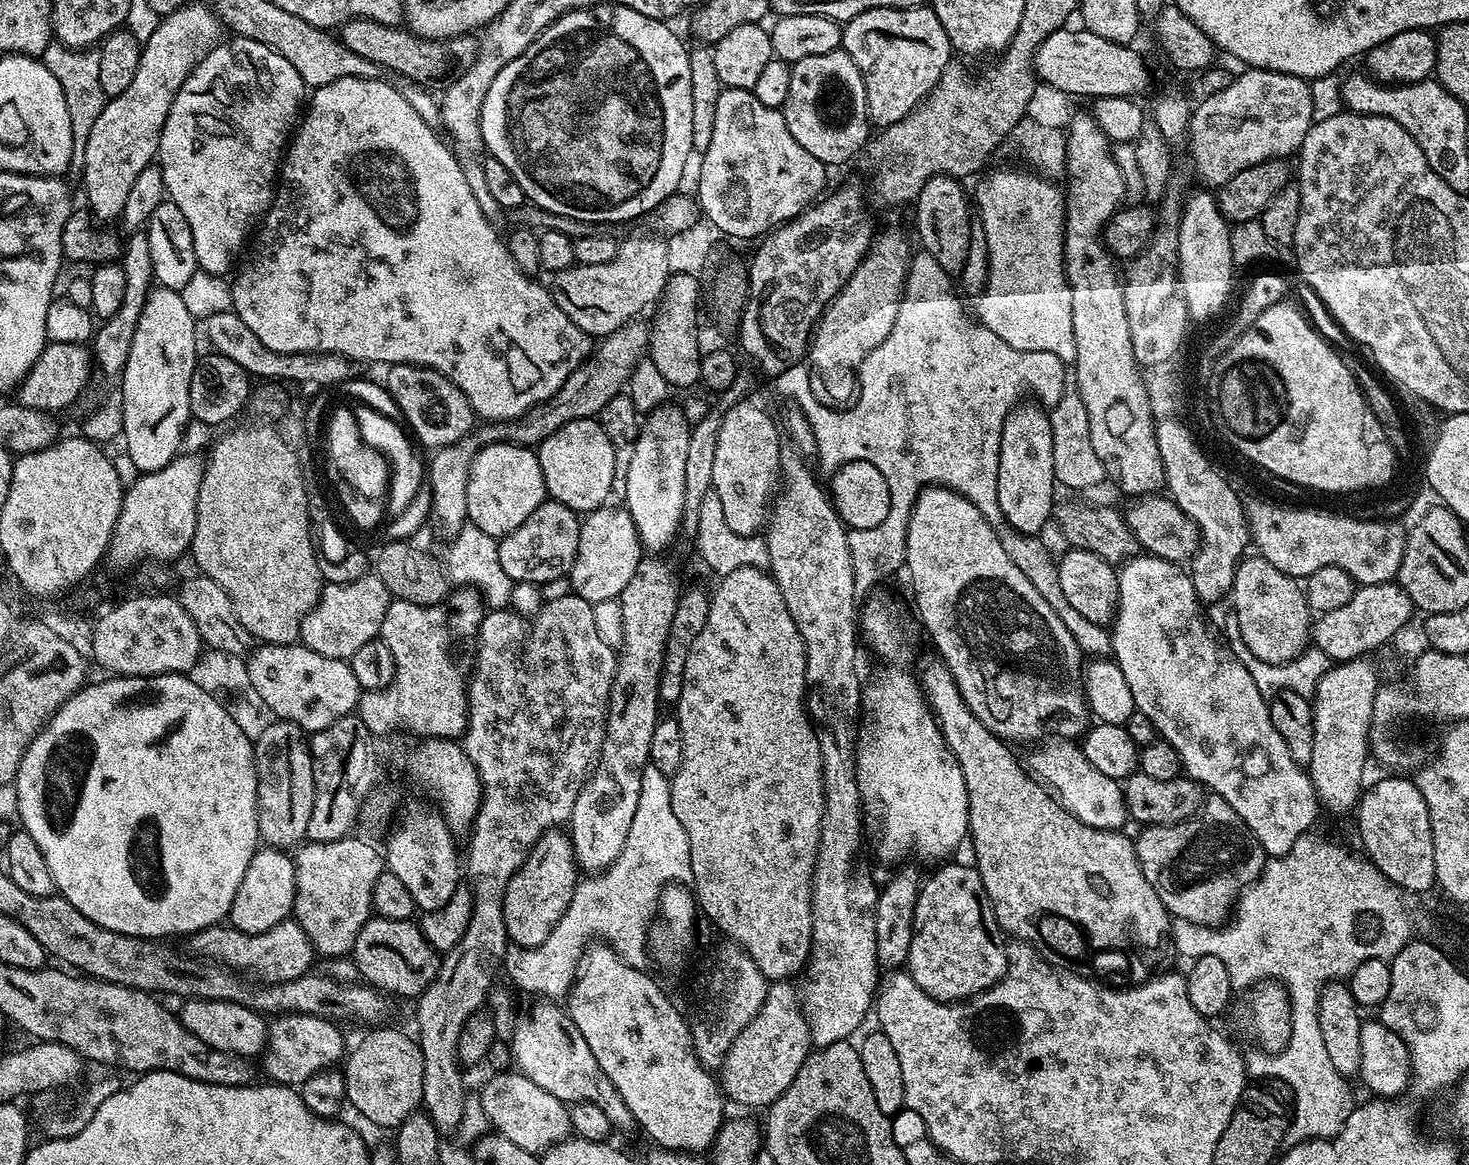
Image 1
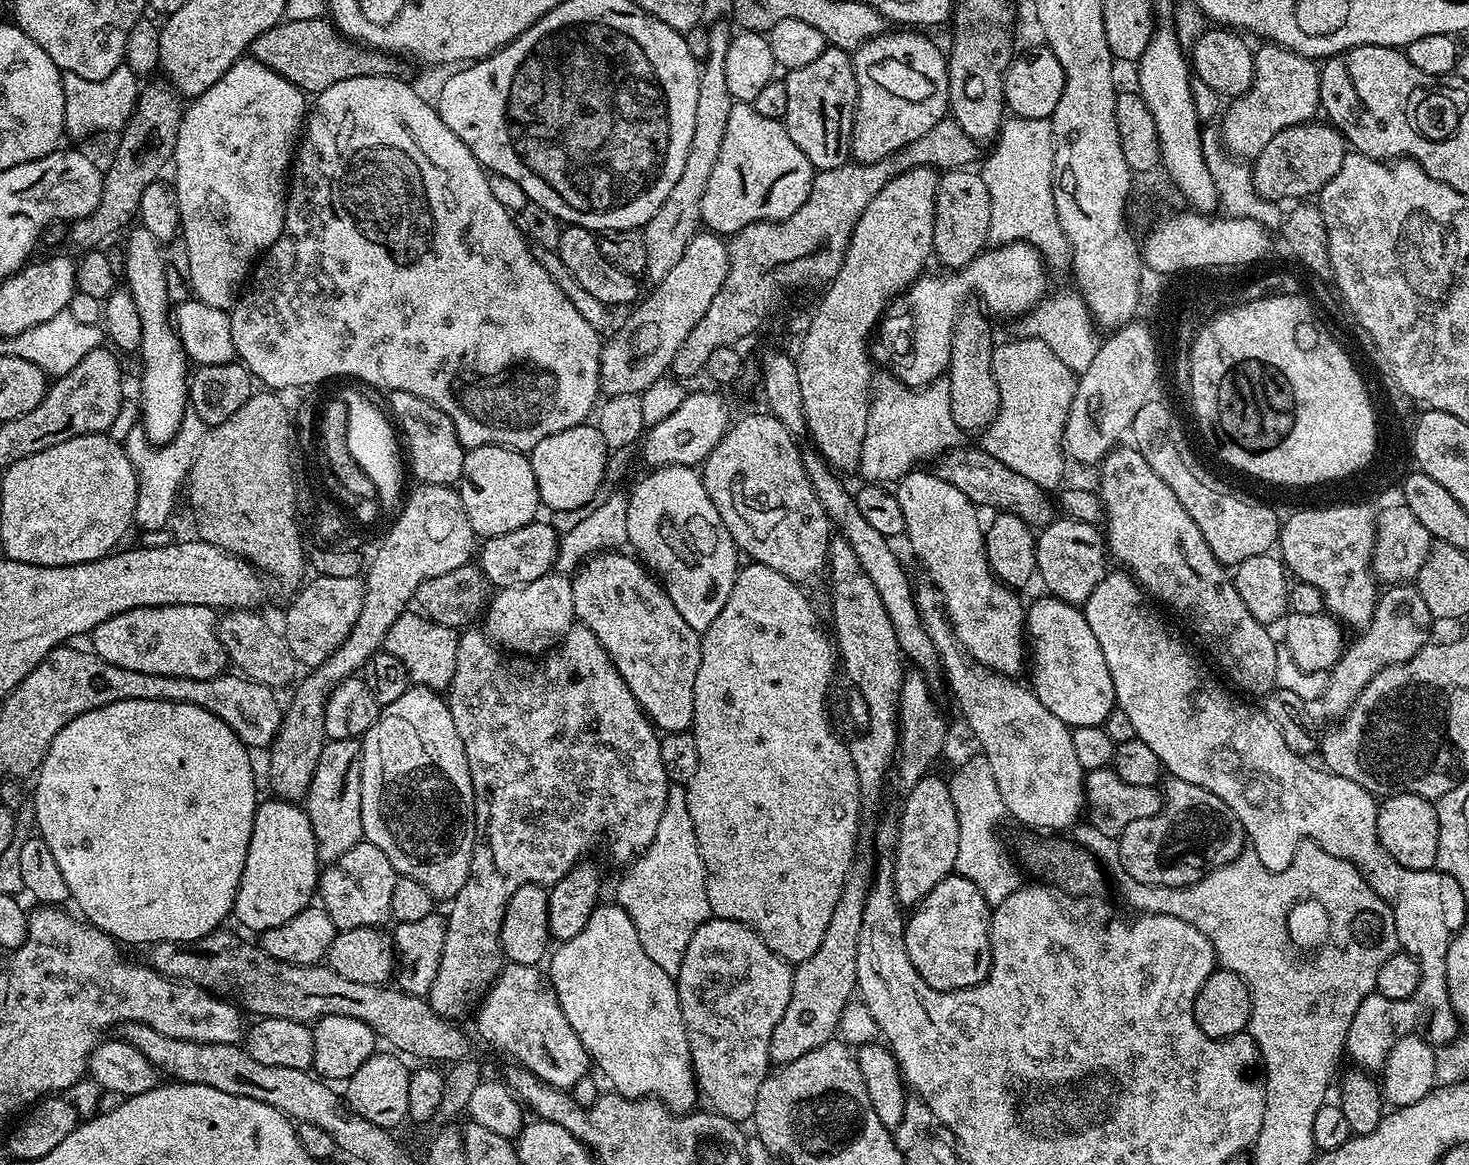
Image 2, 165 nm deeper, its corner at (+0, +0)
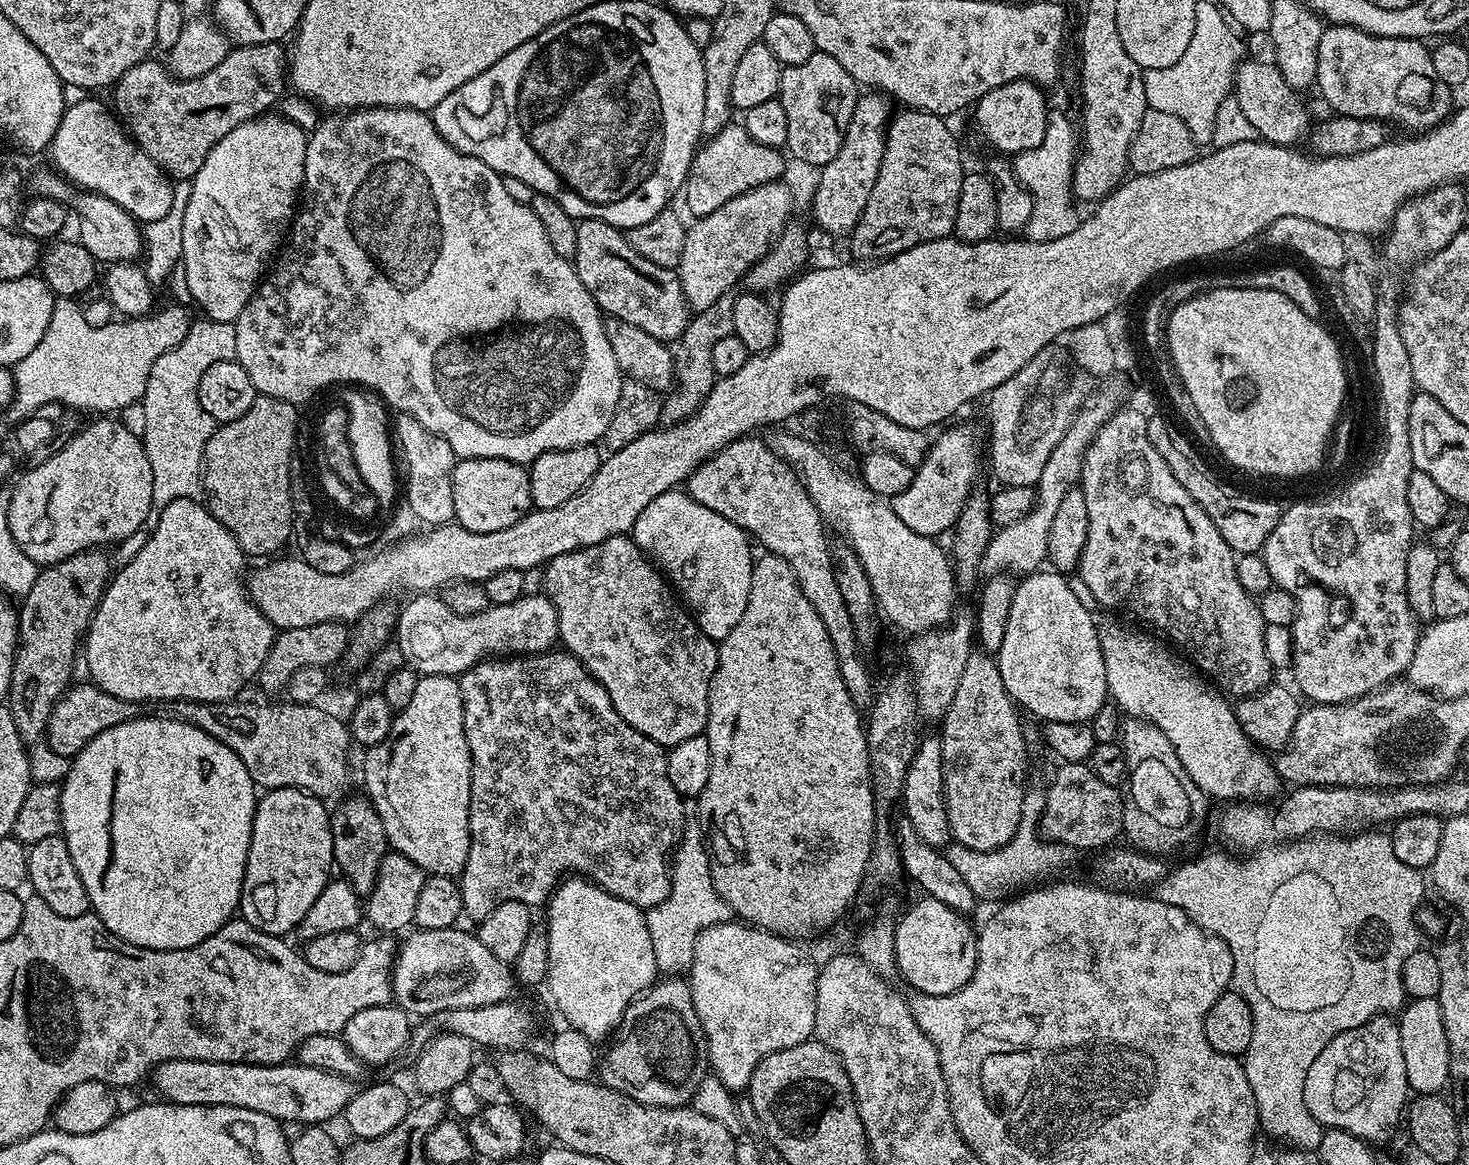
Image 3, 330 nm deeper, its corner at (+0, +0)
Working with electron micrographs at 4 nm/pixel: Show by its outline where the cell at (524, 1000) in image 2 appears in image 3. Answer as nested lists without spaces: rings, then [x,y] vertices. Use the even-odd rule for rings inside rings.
[[[453,926],[442,930],[412,930],[404,938],[392,964],[392,994],[395,1003],[409,1017],[430,1018],[442,1010],[490,1006],[513,995],[513,969],[505,961],[494,958],[482,946],[479,935],[471,936],[460,926]]]

